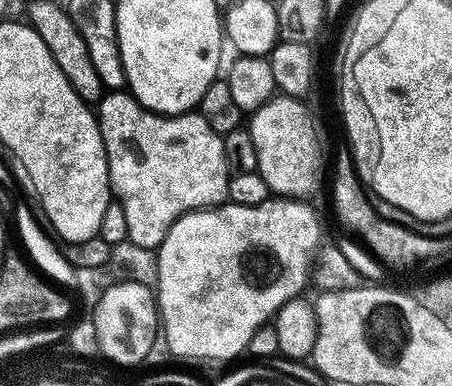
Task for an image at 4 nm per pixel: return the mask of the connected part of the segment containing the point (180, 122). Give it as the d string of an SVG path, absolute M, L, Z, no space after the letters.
M111 89L97 104L97 118L107 154L111 189L114 198L125 209L125 221L129 225L127 237L134 245L155 251L181 216L220 206L227 199L229 172L223 136L209 129L209 121L205 121L205 117L197 113L156 115L126 90Z

